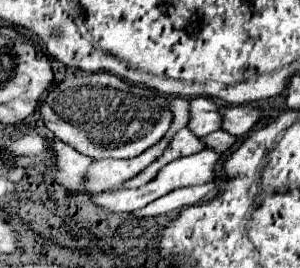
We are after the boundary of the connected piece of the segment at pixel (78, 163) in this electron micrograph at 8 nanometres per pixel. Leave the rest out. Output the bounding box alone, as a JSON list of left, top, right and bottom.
[50,138,92,190]

